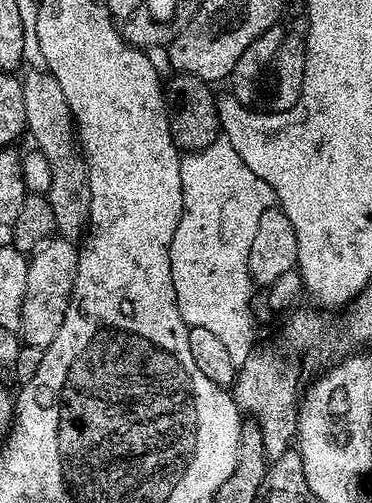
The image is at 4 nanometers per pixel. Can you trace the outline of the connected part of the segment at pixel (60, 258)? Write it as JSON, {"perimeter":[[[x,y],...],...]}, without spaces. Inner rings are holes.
{"perimeter":[[[53,237],[31,252],[18,332],[23,346],[43,349],[50,345],[50,341],[54,341],[54,337],[58,337],[58,329],[62,329],[62,321],[66,317],[66,309],[74,289],[77,254],[77,244],[63,237]]]}

